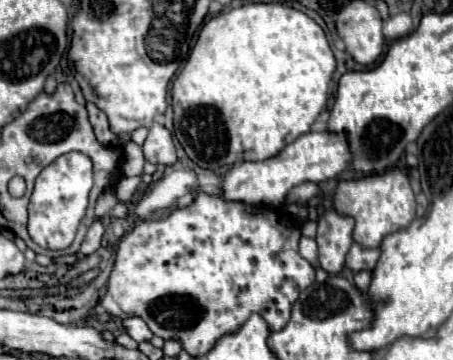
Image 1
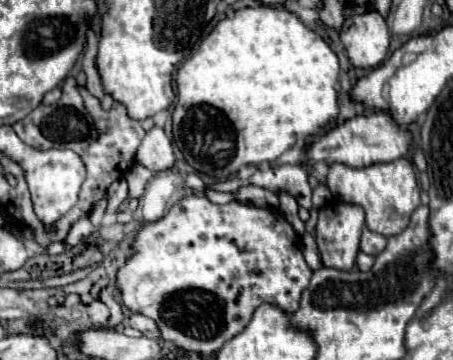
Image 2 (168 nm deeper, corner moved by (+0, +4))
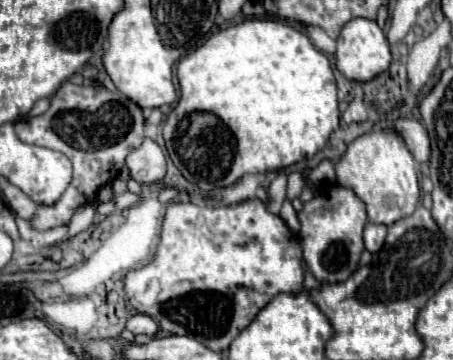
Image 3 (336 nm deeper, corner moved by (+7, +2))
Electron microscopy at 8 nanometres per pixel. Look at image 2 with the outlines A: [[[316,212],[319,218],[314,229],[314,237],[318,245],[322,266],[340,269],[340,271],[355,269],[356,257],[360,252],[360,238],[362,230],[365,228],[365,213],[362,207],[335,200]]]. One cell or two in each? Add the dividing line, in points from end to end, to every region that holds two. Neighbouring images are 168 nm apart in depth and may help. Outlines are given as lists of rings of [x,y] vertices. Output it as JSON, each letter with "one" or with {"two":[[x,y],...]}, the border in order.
{"A":"one"}

